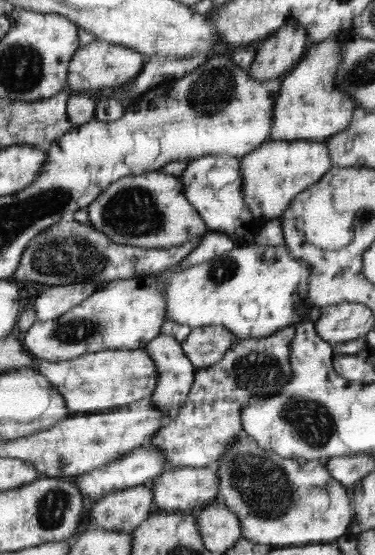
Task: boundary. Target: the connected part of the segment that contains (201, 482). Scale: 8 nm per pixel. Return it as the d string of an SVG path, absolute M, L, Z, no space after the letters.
M181 467L166 471L148 484L154 495L155 512L178 513L200 512L220 495L221 480L211 467Z

